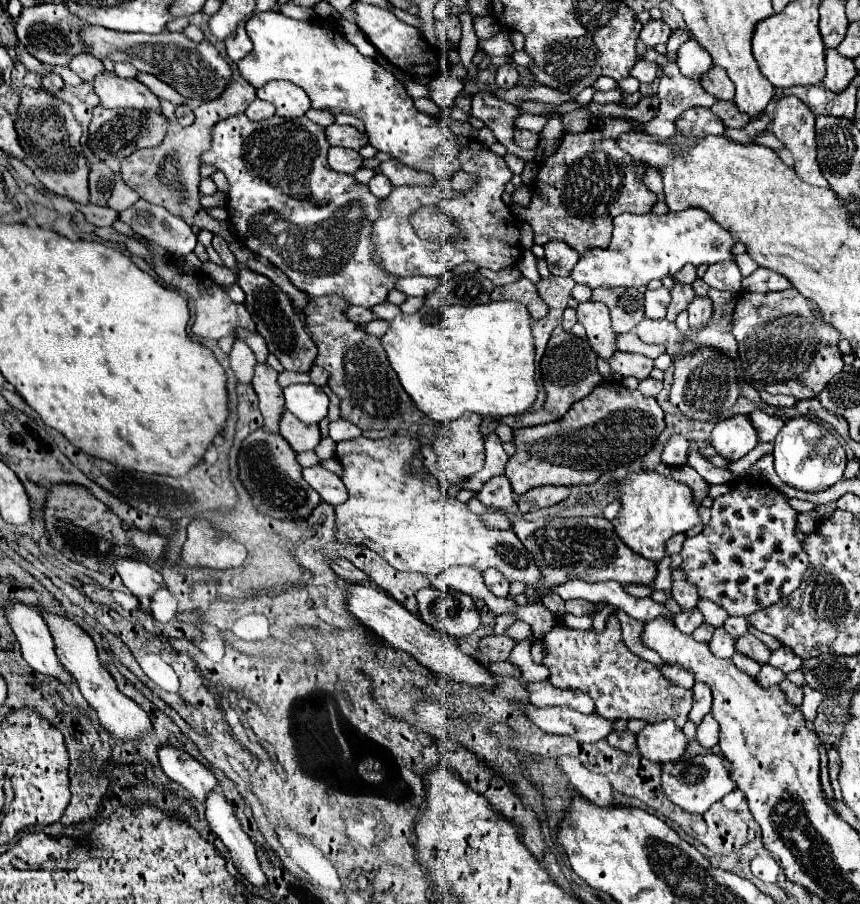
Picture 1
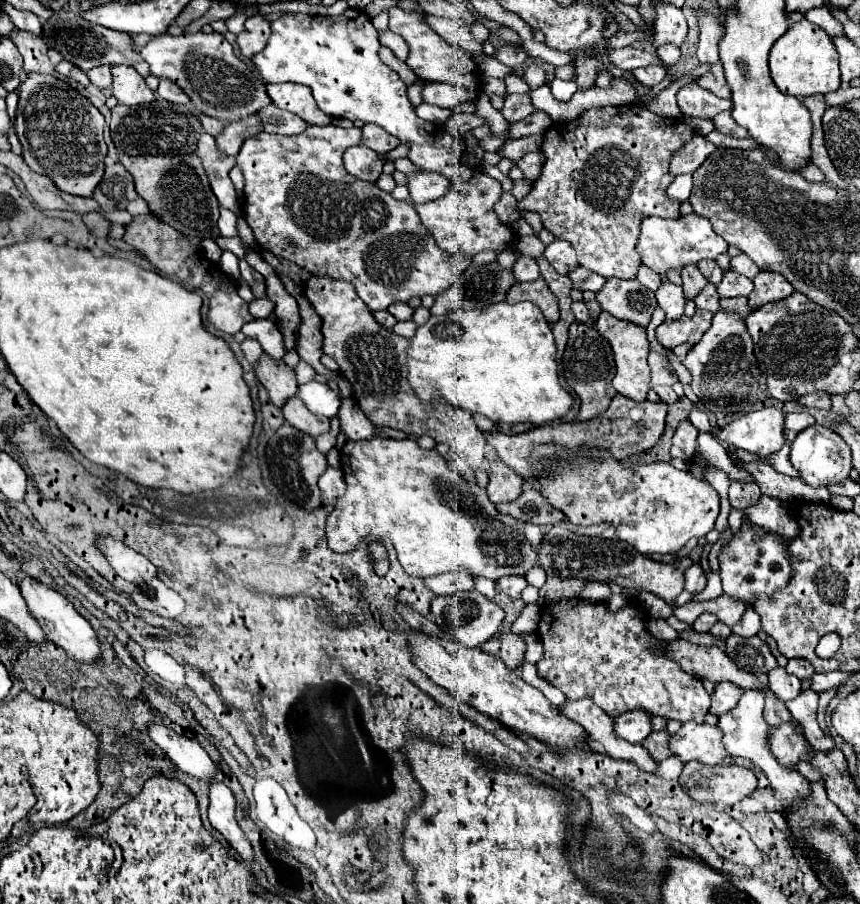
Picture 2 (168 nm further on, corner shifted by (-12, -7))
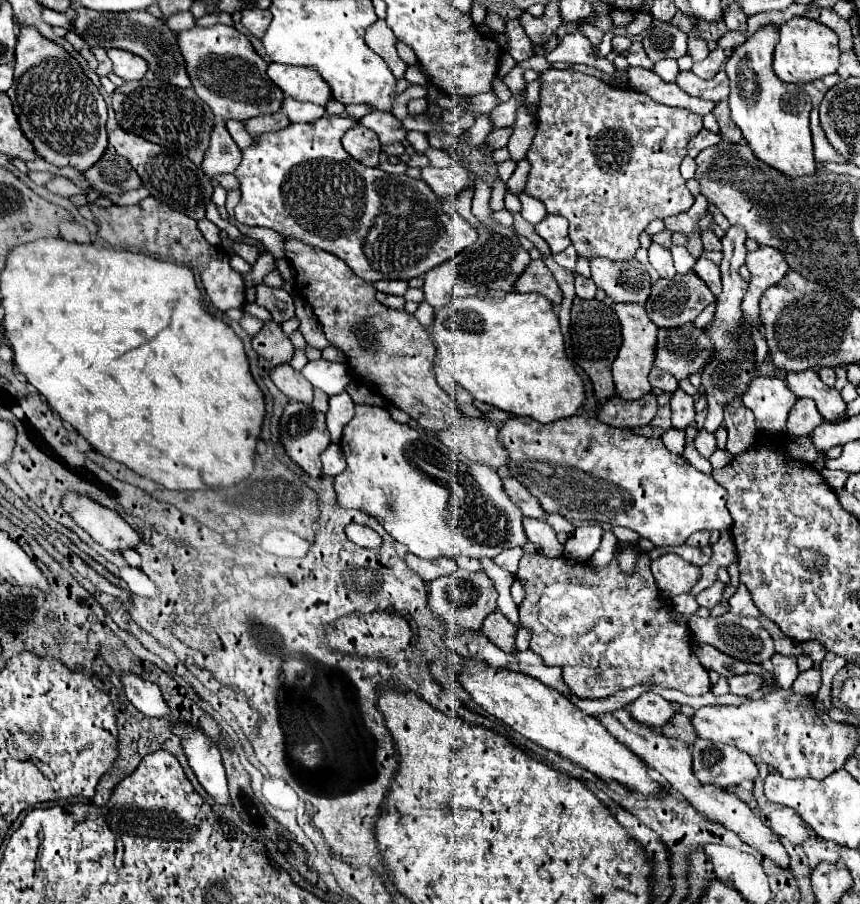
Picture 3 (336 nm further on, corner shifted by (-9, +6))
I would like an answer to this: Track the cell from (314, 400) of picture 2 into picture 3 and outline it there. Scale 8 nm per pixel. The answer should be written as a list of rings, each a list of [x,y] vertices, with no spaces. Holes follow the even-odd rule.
[[[323,358],[315,360],[315,362],[307,362],[307,366],[301,370],[301,374],[315,388],[323,390],[329,396],[341,394],[345,390],[345,386],[351,382],[351,374],[349,374],[349,368],[345,364],[327,362]]]

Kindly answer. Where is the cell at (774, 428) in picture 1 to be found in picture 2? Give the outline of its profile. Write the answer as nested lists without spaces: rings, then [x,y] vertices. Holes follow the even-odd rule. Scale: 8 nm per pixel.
[[[794,411],[794,413],[788,413],[786,415],[786,439],[794,439],[800,431],[804,431],[806,427],[814,425],[816,419],[808,413],[808,411]]]

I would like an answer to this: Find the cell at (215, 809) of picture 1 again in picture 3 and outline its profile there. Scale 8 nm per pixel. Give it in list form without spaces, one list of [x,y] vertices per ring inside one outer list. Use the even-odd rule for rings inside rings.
[[[173,724],[171,728],[175,730],[175,734],[179,734],[183,738],[183,748],[189,758],[189,764],[191,764],[199,784],[205,788],[205,792],[219,806],[231,806],[219,748],[213,742],[209,742],[201,730],[195,730],[193,726]]]

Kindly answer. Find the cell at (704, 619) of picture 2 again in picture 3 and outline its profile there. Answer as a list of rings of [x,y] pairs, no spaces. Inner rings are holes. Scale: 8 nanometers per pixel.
[[[717,580],[711,588],[699,592],[699,594],[695,596],[695,600],[697,600],[699,606],[711,610],[711,608],[715,608],[715,606],[721,602],[721,592],[723,592],[723,584]]]

